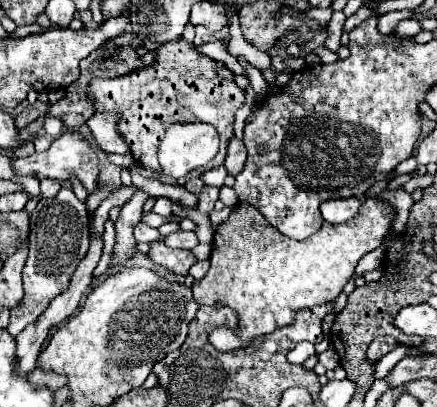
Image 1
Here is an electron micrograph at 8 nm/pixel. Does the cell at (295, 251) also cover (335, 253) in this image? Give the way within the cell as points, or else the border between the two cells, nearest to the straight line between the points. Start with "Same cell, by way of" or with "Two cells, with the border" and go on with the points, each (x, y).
Same cell, by way of (315, 257)

